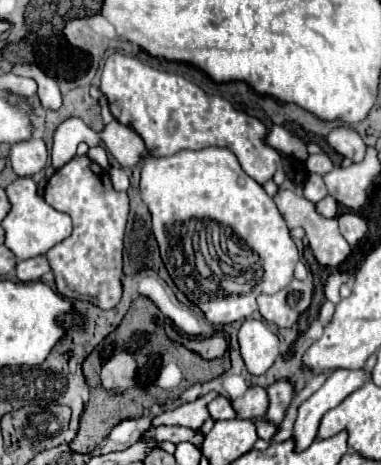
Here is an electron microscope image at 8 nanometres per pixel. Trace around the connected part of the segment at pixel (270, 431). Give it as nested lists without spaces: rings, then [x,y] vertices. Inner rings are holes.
[[[260,417],[260,419],[252,419],[252,421],[254,421],[254,425],[256,425],[258,437],[262,437],[262,439],[266,439],[266,441],[270,441],[270,439],[276,435],[276,431],[278,431],[278,427],[272,425],[270,421],[266,421],[264,417]]]

